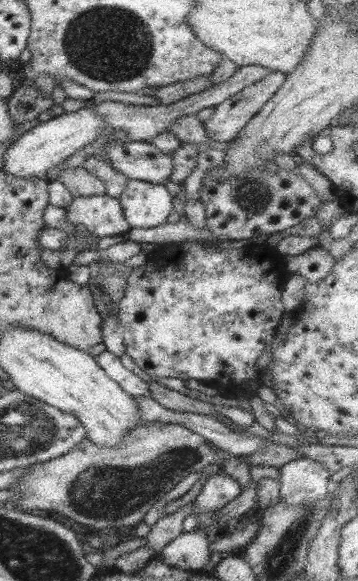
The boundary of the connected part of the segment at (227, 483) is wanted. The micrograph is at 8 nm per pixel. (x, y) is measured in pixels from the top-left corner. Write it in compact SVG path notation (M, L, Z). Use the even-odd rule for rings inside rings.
M217 470L215 474L205 478L201 492L195 496L195 507L205 510L219 510L229 505L231 500L239 496L240 488L236 480Z

